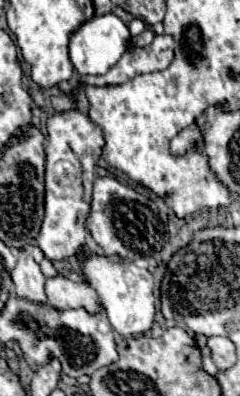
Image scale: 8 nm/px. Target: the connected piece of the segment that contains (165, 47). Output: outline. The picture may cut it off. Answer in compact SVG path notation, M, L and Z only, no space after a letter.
M155 35L153 43L143 49L127 49L119 63L103 77L85 77L83 85L117 85L143 73L155 73L165 69L173 61L173 37Z

